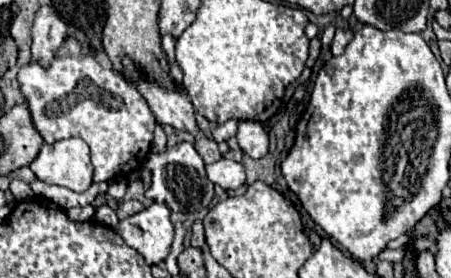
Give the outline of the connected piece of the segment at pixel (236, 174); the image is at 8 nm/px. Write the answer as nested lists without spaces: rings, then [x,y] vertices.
[[[220,159],[212,165],[206,165],[206,173],[214,185],[220,185],[222,189],[236,191],[246,183],[246,171],[242,163],[230,161],[230,159]]]

